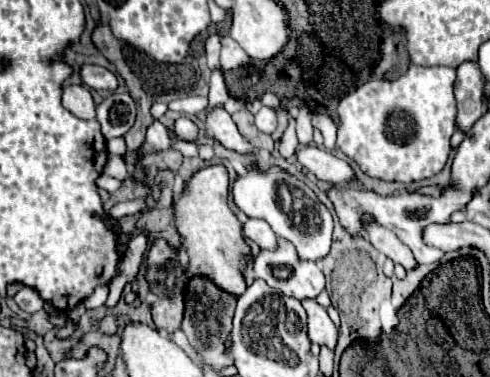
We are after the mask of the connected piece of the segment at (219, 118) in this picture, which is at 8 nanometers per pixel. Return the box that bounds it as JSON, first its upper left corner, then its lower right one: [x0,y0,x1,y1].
[207,107,253,153]

